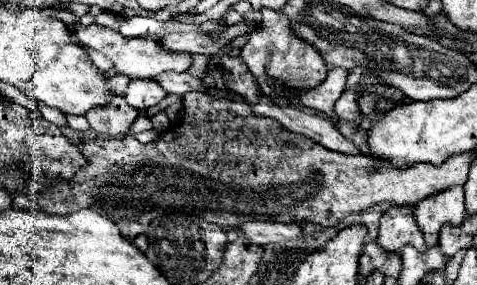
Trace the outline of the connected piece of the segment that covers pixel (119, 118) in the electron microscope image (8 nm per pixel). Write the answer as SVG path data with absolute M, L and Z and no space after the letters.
M113 95L105 105L97 105L95 109L89 109L89 113L85 113L91 129L111 137L127 133L137 115L139 111L127 105L123 95Z

